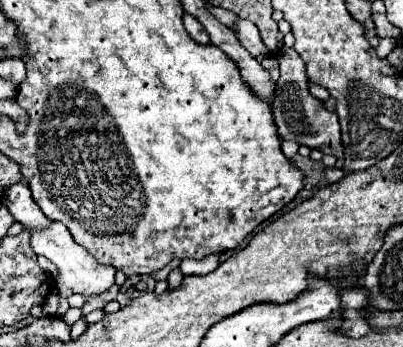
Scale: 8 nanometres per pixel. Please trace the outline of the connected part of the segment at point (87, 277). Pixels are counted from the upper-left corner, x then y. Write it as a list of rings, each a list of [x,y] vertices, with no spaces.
[[[53,221],[51,229],[45,229],[45,233],[31,233],[31,245],[37,255],[43,255],[51,263],[55,263],[59,271],[55,279],[55,287],[59,295],[61,293],[105,293],[115,283],[115,269],[97,263],[93,255],[89,255],[81,245],[73,241],[69,229],[59,221]]]

